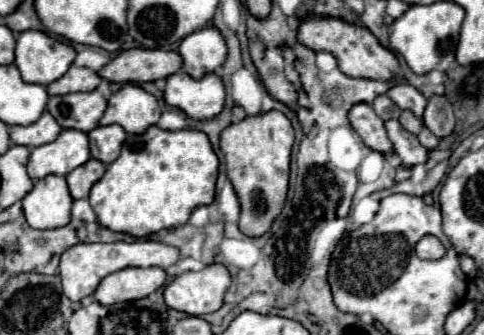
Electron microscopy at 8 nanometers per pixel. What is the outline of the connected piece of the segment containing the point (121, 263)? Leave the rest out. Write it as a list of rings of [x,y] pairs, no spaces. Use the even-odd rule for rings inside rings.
[[[137,240],[137,242],[113,242],[113,244],[75,244],[71,248],[67,248],[61,256],[61,264],[59,264],[59,276],[63,282],[63,290],[67,294],[69,300],[79,302],[87,296],[93,296],[97,284],[123,268],[129,266],[141,266],[141,268],[149,268],[149,266],[159,266],[163,270],[167,270],[169,266],[173,266],[175,262],[179,262],[179,250],[161,242],[153,242],[153,240]]]

